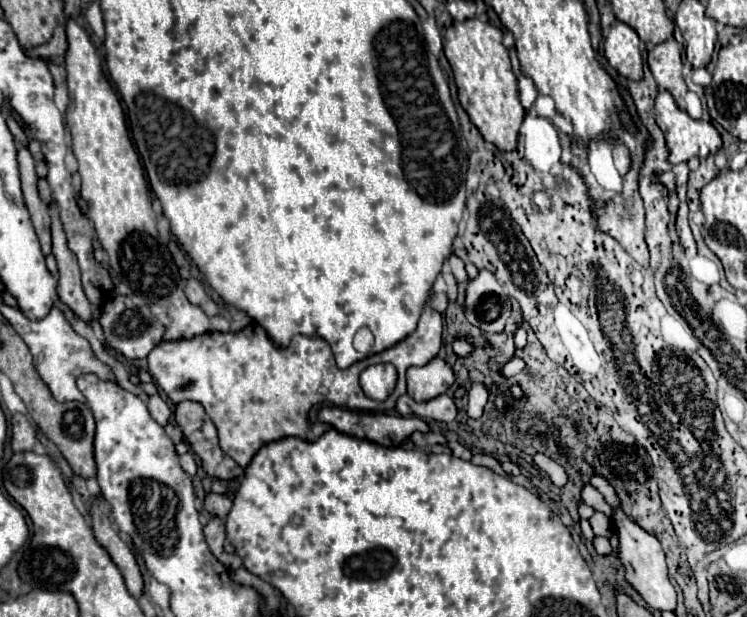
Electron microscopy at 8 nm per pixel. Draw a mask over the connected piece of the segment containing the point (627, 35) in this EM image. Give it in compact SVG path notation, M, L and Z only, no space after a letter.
M615 22L611 26L609 36L605 38L607 62L621 76L625 76L629 80L641 80L641 76L643 76L643 62L641 62L639 44L641 44L641 40L639 40L637 32L623 22Z

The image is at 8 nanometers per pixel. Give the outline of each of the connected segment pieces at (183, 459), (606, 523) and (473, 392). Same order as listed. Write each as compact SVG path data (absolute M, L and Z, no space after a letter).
M191 452L181 454L181 456L179 456L179 464L183 466L183 470L185 470L187 474L195 476L195 472L197 472L197 464L195 464L195 456L193 456Z
M595 512L595 516L589 520L591 526L593 526L593 532L599 534L599 536L605 536L605 538L611 538L613 536L613 526L611 526L611 520L601 514L601 512Z
M472 383L467 395L467 415L471 416L471 418L479 418L479 416L482 416L484 406L488 402L488 390L486 388L480 388L480 383Z

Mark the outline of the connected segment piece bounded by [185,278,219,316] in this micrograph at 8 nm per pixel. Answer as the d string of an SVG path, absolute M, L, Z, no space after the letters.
M189 278L189 280L187 280L185 296L187 296L187 300L189 300L191 304L199 306L207 316L215 316L215 314L219 312L217 304L207 296L207 292L205 292L203 286L201 286L201 282L195 280L195 278Z

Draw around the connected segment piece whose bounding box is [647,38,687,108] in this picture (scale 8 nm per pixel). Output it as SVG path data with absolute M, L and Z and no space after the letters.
M669 38L657 44L655 48L651 48L647 62L649 62L649 68L653 72L657 86L663 90L669 90L675 102L679 104L679 108L685 108L683 98L685 98L687 86L681 74L681 50L683 46L675 38Z

